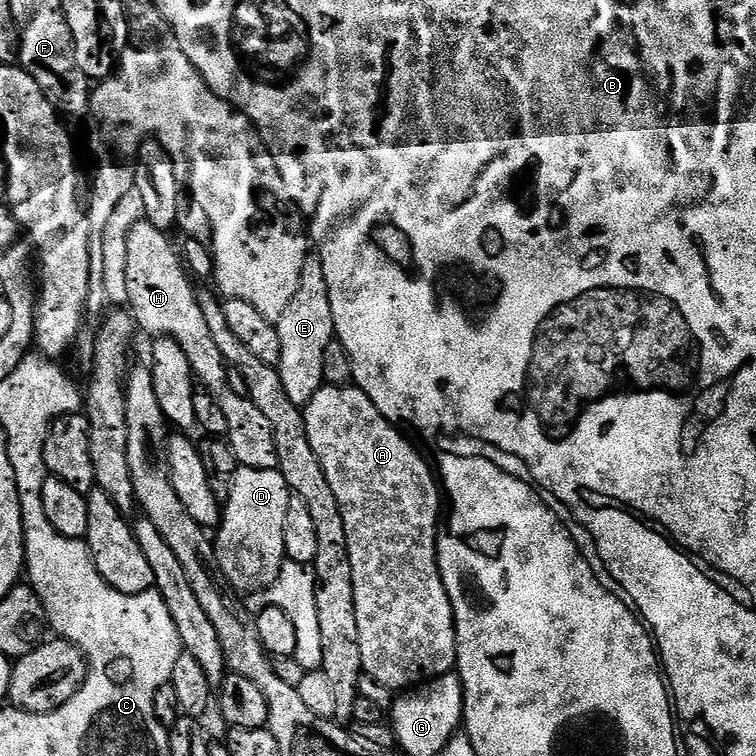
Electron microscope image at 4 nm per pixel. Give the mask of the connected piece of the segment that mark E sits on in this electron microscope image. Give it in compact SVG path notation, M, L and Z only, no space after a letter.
M309 255L308 261L302 266L302 278L298 278L298 294L290 298L290 306L286 306L286 311L280 320L275 321L275 326L282 342L282 358L278 365L282 386L286 386L290 402L297 406L307 406L316 392L325 386L322 358L326 358L326 346L333 344L336 334L326 274L322 270L319 255Z

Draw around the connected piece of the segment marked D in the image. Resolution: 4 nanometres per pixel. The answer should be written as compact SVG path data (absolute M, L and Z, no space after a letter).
M238 468L234 474L233 488L230 490L227 503L223 505L219 525L214 532L214 559L229 589L237 588L238 591L244 592L243 594L265 592L278 579L286 562L284 531L286 510L290 506L292 497L293 493L288 487L286 478L282 478L282 474L276 468L270 470Z

